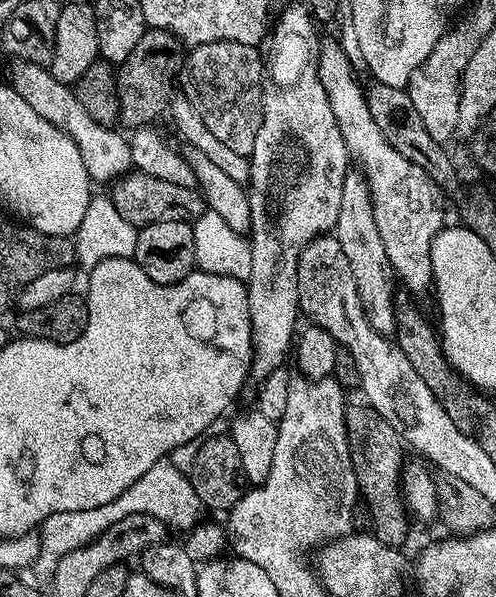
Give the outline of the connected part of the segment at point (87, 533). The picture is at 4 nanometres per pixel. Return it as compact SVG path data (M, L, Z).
M163 460L152 464L132 488L128 488L116 500L108 504L100 504L100 508L88 508L84 512L56 512L43 520L40 527L40 537L42 547L38 553L37 560L34 561L32 570L40 577L49 579L58 562L68 552L76 552L76 548L87 546L93 538L100 536L116 520L124 520L124 516L133 514L151 514L156 516L156 520L176 526L182 532L191 531L204 514L204 507L200 496L196 496L196 488L192 488L187 471L178 466L173 466L170 460Z

